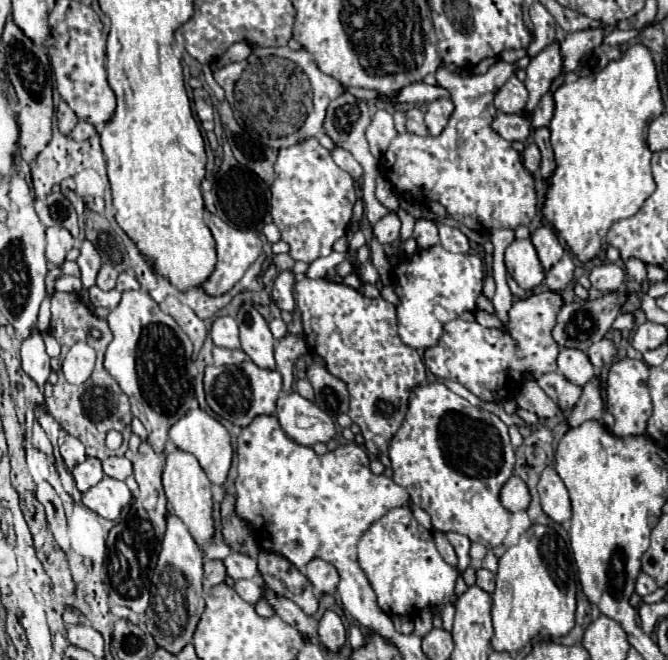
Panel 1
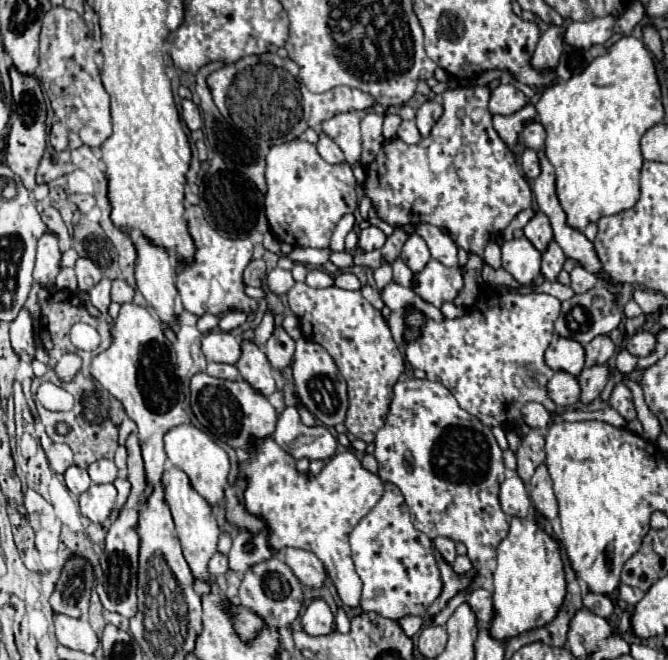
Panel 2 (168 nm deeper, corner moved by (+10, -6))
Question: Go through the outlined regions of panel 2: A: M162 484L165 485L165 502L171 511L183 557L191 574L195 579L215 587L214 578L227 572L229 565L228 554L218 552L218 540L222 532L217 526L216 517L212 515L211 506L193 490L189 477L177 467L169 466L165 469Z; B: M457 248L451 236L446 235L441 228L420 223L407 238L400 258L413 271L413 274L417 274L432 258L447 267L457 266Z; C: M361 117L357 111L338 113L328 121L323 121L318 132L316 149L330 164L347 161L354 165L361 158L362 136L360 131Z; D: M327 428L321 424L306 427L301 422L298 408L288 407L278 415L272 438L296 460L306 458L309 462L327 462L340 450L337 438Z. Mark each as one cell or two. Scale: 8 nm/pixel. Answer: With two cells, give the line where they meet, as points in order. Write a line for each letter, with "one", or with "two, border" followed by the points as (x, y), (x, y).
A: two, border (218, 552), (207, 563), (209, 573), (214, 577)
B: two, border (414, 232), (426, 244), (431, 258)
C: two, border (320, 130), (339, 147), (344, 160)
D: one

